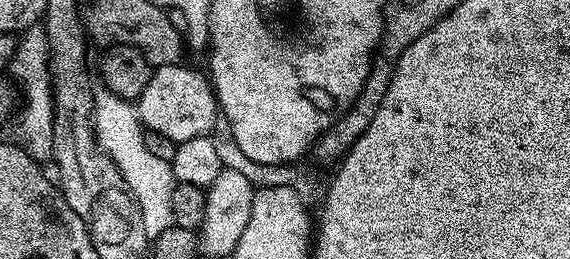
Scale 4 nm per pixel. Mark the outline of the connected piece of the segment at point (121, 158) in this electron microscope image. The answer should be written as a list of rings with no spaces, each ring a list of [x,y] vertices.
[[[105,86],[94,94],[94,135],[103,152],[110,155],[112,163],[120,170],[124,182],[142,211],[147,237],[164,234],[173,224],[172,190],[176,183],[170,162],[158,158],[148,150],[146,132],[138,120],[138,109],[131,101],[112,94]]]

